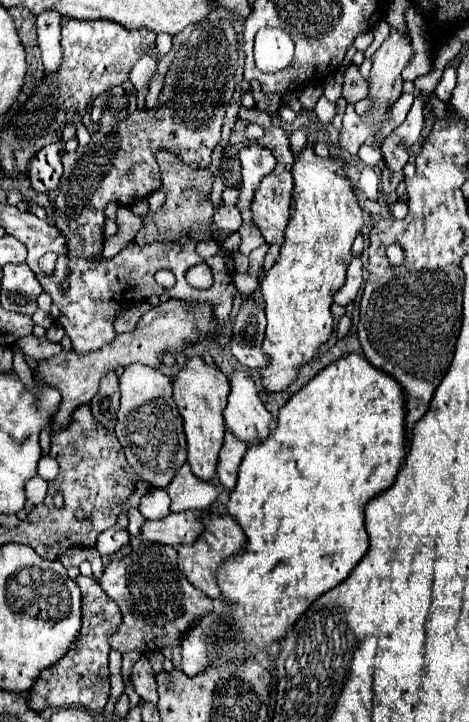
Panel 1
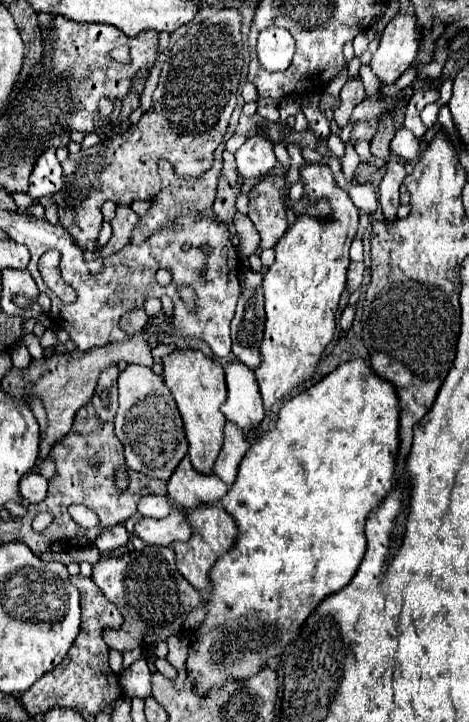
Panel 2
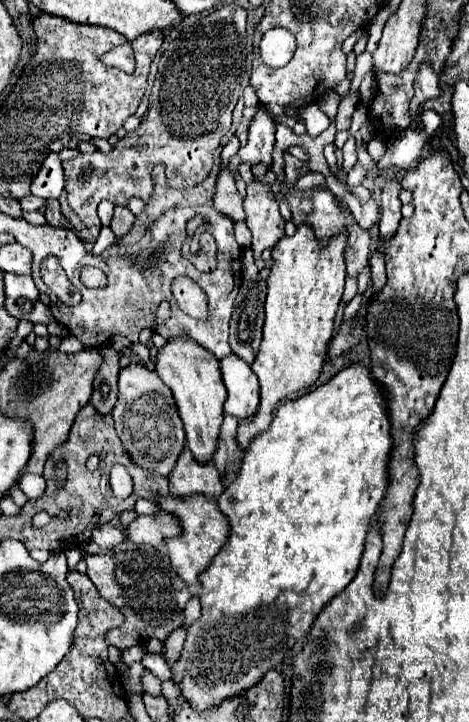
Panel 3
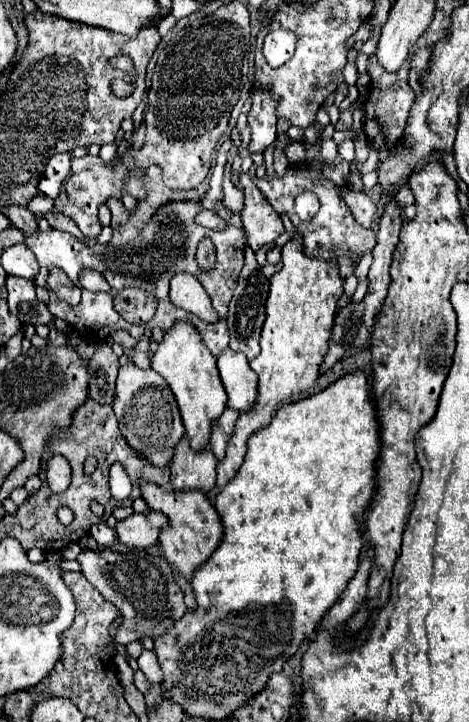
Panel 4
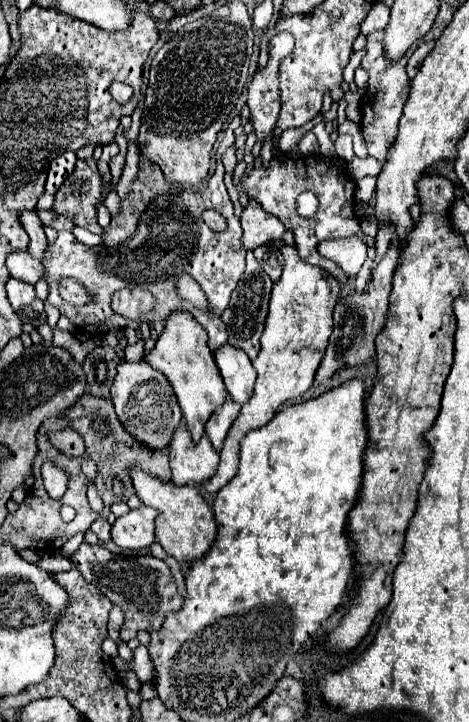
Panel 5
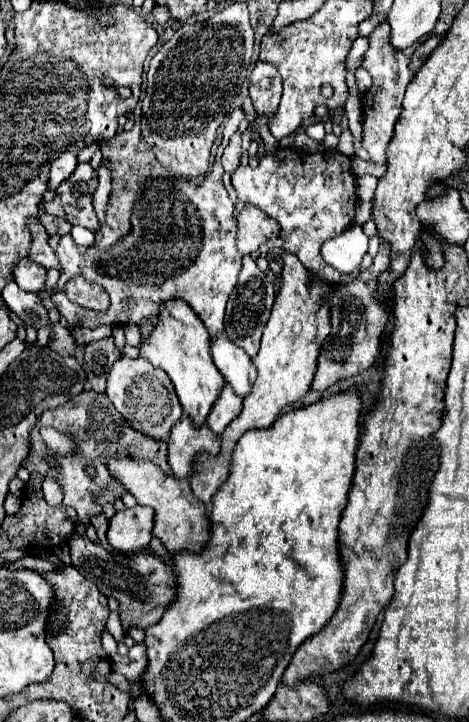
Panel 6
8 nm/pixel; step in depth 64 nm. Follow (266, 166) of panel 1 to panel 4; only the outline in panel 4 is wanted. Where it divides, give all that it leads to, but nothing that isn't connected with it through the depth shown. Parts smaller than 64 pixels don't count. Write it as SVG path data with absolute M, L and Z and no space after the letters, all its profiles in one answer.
M254 90L252 110L248 112L248 126L252 130L252 140L248 144L248 154L264 154L276 140L276 102L260 90Z

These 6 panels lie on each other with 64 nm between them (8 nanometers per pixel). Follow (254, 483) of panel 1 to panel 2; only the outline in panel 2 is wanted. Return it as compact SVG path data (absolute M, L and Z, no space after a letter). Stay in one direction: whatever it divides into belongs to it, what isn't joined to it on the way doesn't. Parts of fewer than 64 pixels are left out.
M352 358L352 360L336 366L330 374L326 374L322 380L318 380L314 386L306 388L298 396L290 398L280 408L276 428L262 434L260 438L256 438L252 442L250 450L246 452L246 456L240 462L236 482L232 484L230 492L220 500L224 510L238 524L238 540L236 540L234 548L230 552L226 552L224 556L220 556L218 564L210 570L210 578L214 582L214 592L208 600L208 610L206 610L208 616L194 630L192 646L188 650L188 662L186 662L188 674L194 676L196 692L204 694L204 692L208 692L208 688L212 688L212 684L224 684L224 676L234 676L236 680L242 680L244 676L258 672L266 664L268 658L282 654L284 646L288 646L296 638L296 630L300 630L300 624L304 624L304 620L310 616L312 608L316 608L316 604L324 596L344 588L348 584L348 580L352 580L352 576L354 576L356 568L360 566L360 560L366 552L366 534L364 534L366 516L394 488L398 448L400 448L400 404L398 404L396 388L394 388L394 384L390 384L388 380L384 380L376 372L372 372L370 366L362 358Z

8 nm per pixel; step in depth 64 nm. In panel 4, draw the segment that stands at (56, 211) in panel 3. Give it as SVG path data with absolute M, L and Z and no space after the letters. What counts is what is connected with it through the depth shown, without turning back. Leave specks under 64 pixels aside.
M53 207L52 210L44 216L52 228L56 228L56 230L64 230L64 232L70 232L70 234L74 234L78 240L82 240L82 242L86 242L86 244L92 244L90 240L86 240L86 238L82 236L80 228L76 228L76 222L72 222L68 216L60 214L56 207Z

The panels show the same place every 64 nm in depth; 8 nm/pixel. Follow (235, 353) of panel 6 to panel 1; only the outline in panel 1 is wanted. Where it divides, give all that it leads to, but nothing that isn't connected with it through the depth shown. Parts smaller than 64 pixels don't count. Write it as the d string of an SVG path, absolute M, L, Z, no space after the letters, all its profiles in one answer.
M246 372L230 376L230 398L224 410L226 428L246 444L264 442L270 436L272 414L258 396L254 380Z

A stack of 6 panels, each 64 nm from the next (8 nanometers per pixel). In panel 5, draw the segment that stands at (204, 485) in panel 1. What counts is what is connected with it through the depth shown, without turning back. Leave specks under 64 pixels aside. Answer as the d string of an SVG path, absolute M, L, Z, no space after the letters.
M184 426L176 430L176 436L172 436L170 444L170 470L176 486L204 484L214 476L216 464L218 452L212 448L206 436L194 444Z

